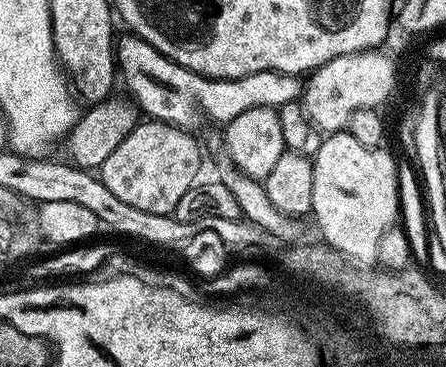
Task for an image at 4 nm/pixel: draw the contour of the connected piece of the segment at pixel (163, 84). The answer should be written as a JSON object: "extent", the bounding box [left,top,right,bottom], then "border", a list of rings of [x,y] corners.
{"extent":[116,33,300,132],"border":[[[126,33],[123,39],[121,36],[117,40],[116,67],[121,82],[123,79],[130,90],[129,98],[143,116],[158,119],[161,123],[171,123],[189,132],[201,125],[202,111],[212,122],[225,125],[232,121],[232,117],[240,117],[240,113],[248,113],[257,107],[277,109],[295,102],[300,95],[300,79],[297,75],[261,71],[248,73],[239,79],[208,79],[172,62],[151,43],[133,33]]]}

